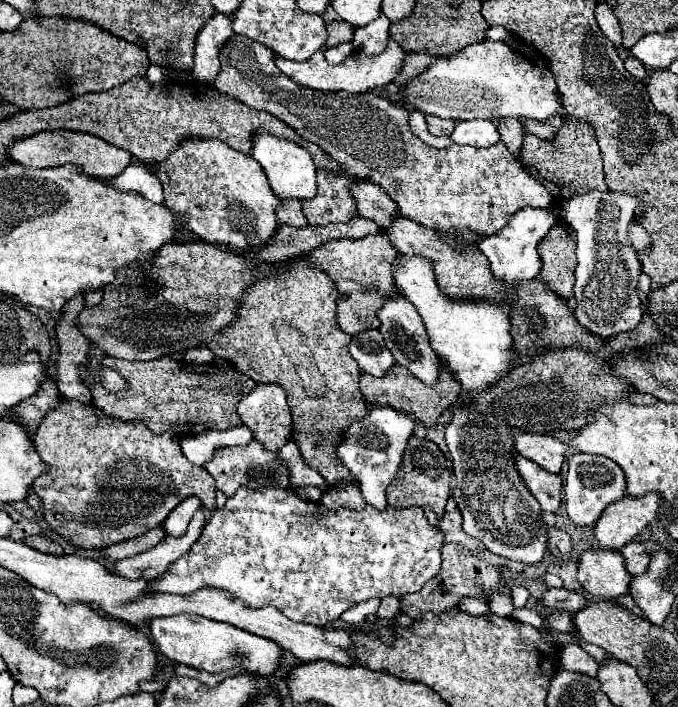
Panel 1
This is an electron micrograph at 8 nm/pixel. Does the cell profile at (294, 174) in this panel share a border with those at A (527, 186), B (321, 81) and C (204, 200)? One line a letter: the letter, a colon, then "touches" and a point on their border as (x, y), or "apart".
A: touches (316, 188)
B: apart
C: touches (265, 176)

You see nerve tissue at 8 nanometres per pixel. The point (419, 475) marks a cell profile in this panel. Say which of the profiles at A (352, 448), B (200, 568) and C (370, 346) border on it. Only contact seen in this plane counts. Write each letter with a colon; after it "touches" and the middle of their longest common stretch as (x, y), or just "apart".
A: touches (397, 471)
B: touches (416, 507)
C: apart

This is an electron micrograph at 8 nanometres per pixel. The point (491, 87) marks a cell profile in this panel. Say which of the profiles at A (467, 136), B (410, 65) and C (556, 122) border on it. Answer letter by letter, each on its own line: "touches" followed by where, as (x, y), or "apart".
A: touches (478, 118)
B: touches (420, 74)
C: touches (540, 120)

